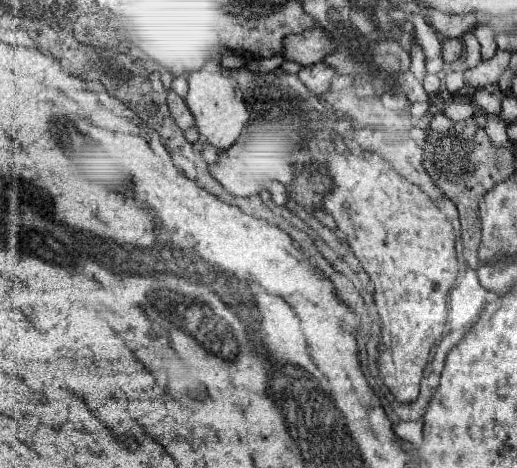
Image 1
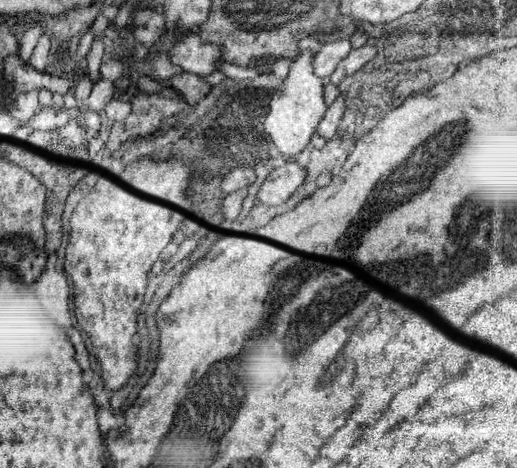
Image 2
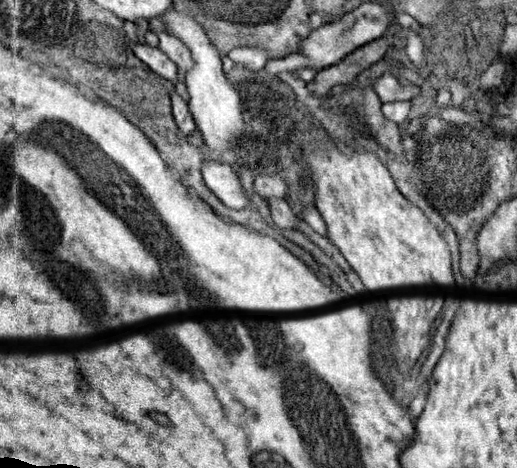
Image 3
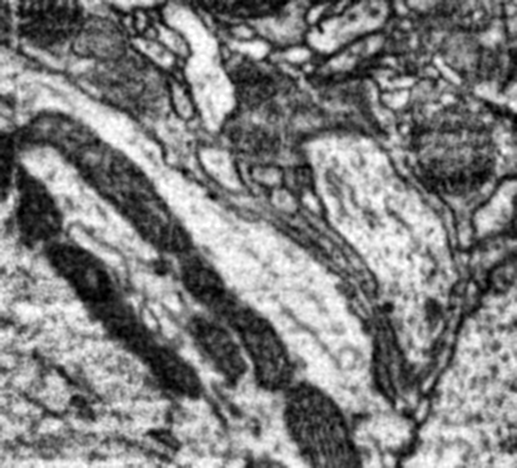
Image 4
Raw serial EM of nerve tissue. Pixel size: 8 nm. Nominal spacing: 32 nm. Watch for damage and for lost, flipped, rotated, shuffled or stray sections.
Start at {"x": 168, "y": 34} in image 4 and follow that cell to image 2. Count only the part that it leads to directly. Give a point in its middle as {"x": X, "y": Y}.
{"x": 323, "y": 63}

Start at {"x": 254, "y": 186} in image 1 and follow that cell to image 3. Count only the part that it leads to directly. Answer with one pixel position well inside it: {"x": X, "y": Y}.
{"x": 220, "y": 178}

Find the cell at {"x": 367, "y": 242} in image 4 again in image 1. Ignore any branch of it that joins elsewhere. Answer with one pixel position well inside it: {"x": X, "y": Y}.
{"x": 407, "y": 247}

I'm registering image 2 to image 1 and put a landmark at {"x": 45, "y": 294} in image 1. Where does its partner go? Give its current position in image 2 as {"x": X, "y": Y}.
{"x": 460, "y": 316}

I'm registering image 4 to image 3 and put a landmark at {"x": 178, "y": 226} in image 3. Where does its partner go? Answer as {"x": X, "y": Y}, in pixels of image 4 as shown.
{"x": 177, "y": 210}

